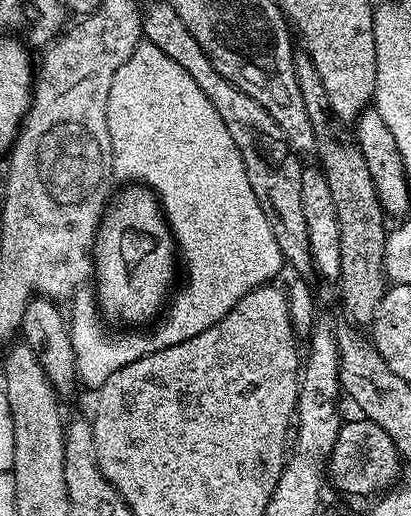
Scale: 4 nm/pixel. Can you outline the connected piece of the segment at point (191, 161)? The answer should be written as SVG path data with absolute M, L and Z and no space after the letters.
M145 42L139 43L128 62L114 72L112 90L108 90L106 121L114 151L114 176L123 176L126 182L141 182L157 196L162 215L166 217L170 234L174 237L177 255L181 263L182 260L186 263L186 285L175 296L173 293L169 297L164 315L149 329L150 333L146 330L105 332L95 293L87 290L74 293L70 312L68 308L70 341L78 380L86 383L90 390L104 386L120 366L128 366L128 362L136 362L136 358L144 358L150 352L188 342L188 338L196 338L196 334L216 326L216 322L220 322L220 318L224 318L228 310L244 298L244 294L273 281L273 276L284 268L280 246L276 246L276 238L264 218L264 210L260 210L260 202L256 202L256 194L252 194L252 186L248 186L248 174L240 158L240 150L236 150L236 142L232 142L228 126L224 126L220 114L216 114L216 106L208 102L204 90L196 86L192 74L188 74L184 66L176 66L164 50Z

